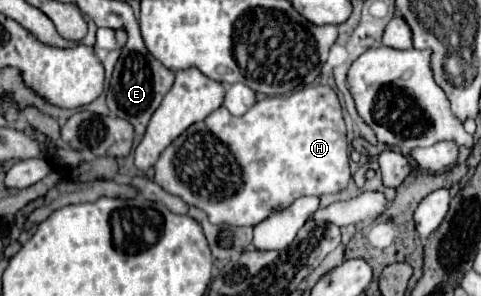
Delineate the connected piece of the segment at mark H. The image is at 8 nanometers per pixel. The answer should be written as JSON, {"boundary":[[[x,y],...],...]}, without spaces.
{"boundary":[[[308,85],[288,97],[266,97],[248,113],[234,117],[226,107],[218,107],[204,121],[190,125],[154,165],[154,181],[184,203],[202,209],[214,225],[258,225],[272,211],[290,207],[302,195],[338,193],[348,185],[348,139],[342,119],[342,105],[330,85]]]}

